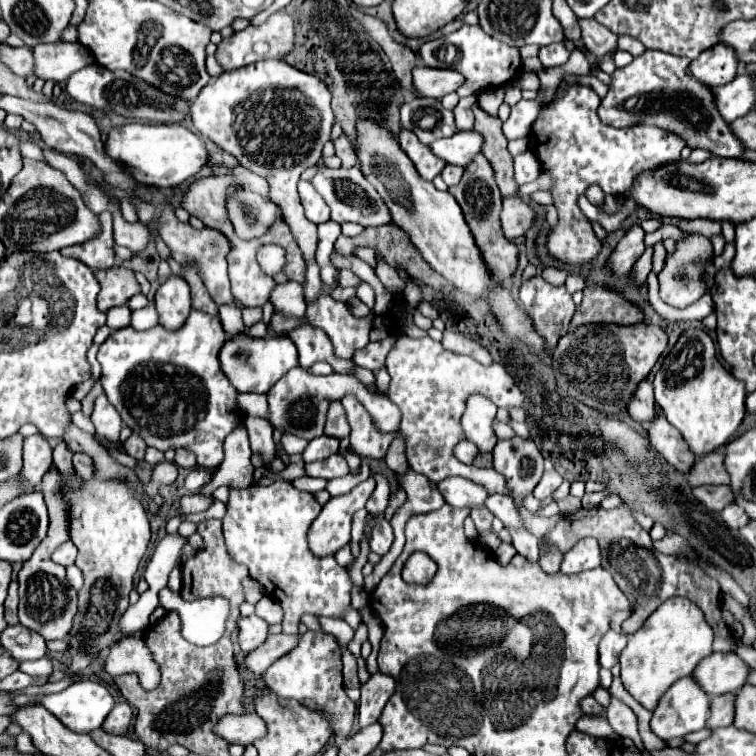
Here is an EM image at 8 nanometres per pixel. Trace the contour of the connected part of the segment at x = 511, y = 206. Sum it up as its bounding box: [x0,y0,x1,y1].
[500,197,534,239]

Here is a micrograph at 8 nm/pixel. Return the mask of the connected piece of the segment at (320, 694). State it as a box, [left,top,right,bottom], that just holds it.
[262,631,356,739]

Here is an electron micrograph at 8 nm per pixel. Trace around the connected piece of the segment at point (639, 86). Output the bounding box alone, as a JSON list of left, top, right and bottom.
[598,51,746,159]

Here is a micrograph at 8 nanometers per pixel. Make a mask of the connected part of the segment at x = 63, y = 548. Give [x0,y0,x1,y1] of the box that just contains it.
[52,541,76,567]

